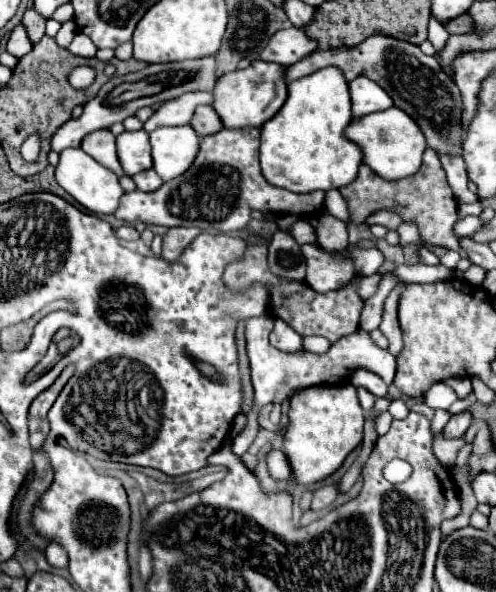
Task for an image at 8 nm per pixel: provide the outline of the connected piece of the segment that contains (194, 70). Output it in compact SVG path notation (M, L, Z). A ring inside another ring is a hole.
M203 57L203 59L191 59L191 61L179 61L179 63L157 63L157 65L145 67L143 71L129 73L123 77L113 75L101 87L97 97L85 105L83 115L79 119L69 119L65 125L57 129L57 133L51 139L51 149L61 153L67 147L79 147L85 135L99 131L99 129L109 129L113 123L135 115L145 105L165 103L189 91L213 91L215 77L217 77L215 71L217 71L215 57Z

